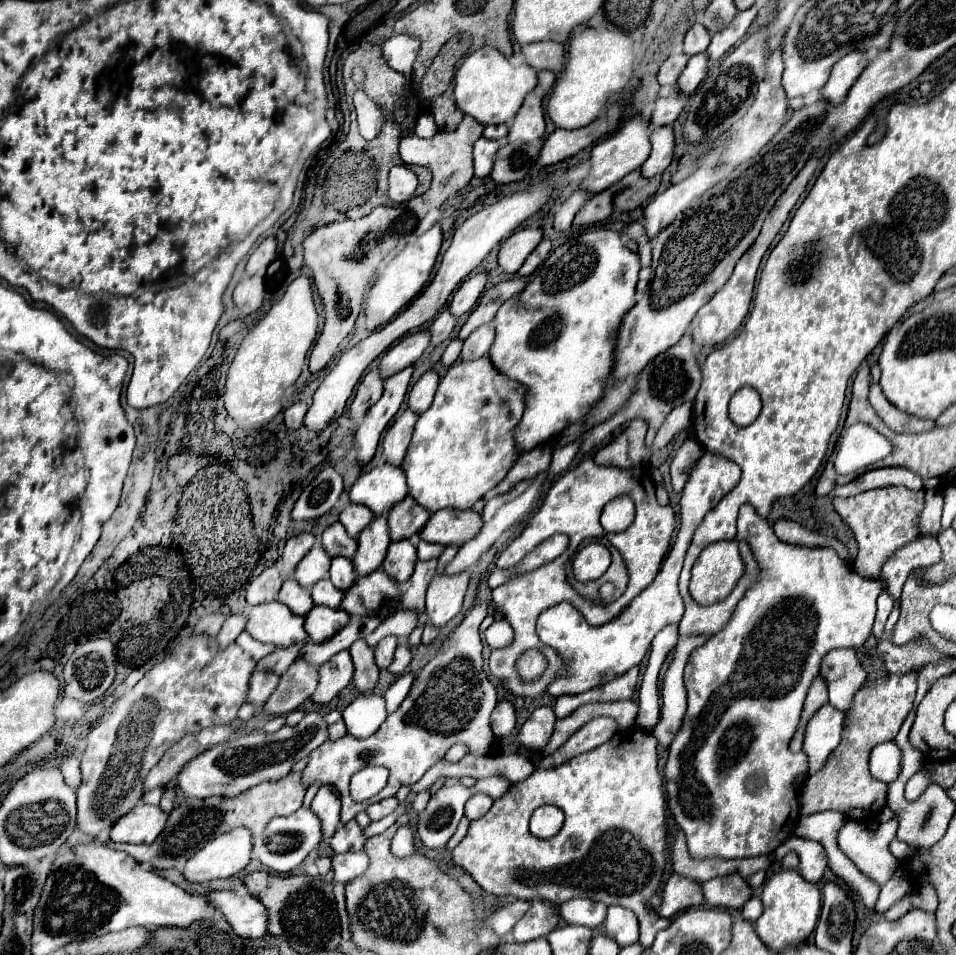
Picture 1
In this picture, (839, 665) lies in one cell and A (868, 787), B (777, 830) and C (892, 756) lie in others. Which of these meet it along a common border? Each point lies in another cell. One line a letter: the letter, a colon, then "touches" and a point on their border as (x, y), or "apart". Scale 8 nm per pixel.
A: touches (853, 699)
B: touches (831, 650)
C: apart

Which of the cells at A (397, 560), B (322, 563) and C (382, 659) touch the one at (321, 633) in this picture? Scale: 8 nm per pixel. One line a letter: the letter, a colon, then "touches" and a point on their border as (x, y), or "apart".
A: apart
B: apart
C: apart

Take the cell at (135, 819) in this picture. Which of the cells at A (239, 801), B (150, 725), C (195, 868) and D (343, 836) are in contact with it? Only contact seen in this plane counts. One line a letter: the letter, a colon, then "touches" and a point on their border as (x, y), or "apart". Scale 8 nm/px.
A: touches (140, 843)
B: touches (121, 817)
C: apart
D: apart

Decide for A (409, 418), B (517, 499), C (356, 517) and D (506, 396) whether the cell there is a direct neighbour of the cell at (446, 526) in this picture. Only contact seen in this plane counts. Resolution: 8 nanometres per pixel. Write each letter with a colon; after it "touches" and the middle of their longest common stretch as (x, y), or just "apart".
A: apart
B: touches (477, 533)
C: apart
D: touches (451, 508)

